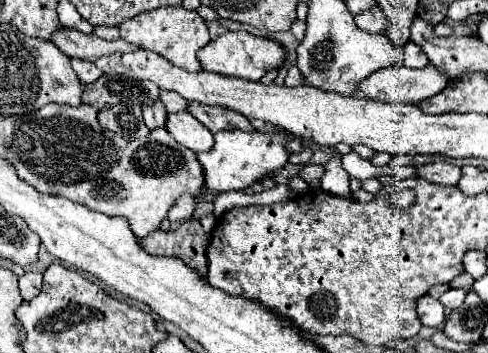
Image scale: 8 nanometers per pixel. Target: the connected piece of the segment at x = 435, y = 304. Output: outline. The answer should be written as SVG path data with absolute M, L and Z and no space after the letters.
M428 294L418 300L416 310L418 310L418 318L422 320L424 326L436 326L436 328L438 328L438 326L442 326L442 322L446 320L444 306L442 306L436 298L432 298L432 296L428 296Z

